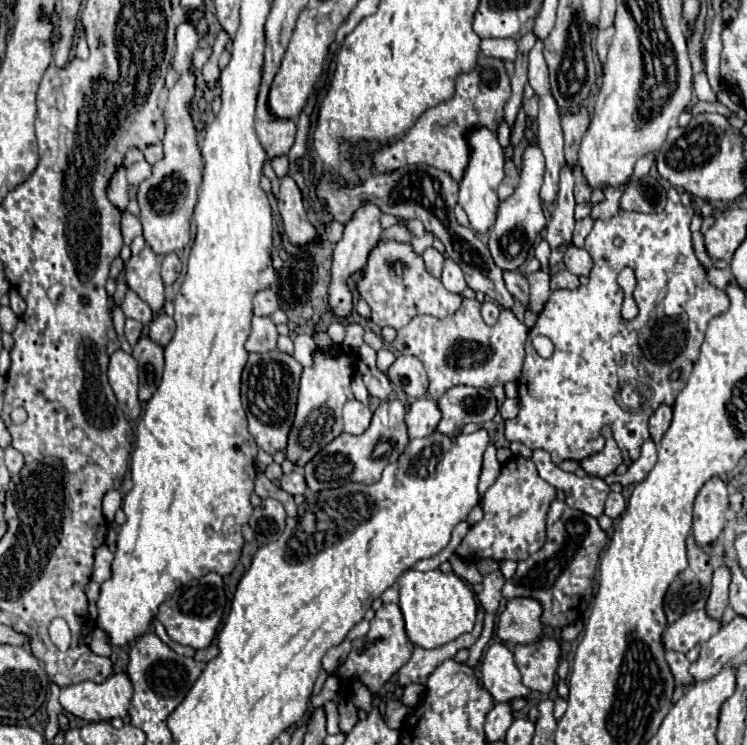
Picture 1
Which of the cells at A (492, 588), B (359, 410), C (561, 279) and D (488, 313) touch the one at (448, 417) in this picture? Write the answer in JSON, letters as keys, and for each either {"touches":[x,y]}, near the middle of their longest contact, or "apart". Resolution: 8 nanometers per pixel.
{"A":"apart","B":"apart","C":"apart","D":"apart"}

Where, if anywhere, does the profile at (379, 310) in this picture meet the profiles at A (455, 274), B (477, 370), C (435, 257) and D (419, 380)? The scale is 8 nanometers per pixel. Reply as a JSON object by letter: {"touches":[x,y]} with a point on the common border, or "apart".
{"A":{"touches":[447,288]},"B":{"touches":[432,316]},"C":{"touches":[427,269]},"D":"apart"}

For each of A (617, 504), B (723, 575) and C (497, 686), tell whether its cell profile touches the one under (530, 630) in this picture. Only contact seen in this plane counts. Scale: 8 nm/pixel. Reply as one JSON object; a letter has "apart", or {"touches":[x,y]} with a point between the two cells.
{"A":"apart","B":"apart","C":{"touches":[503,642]}}

